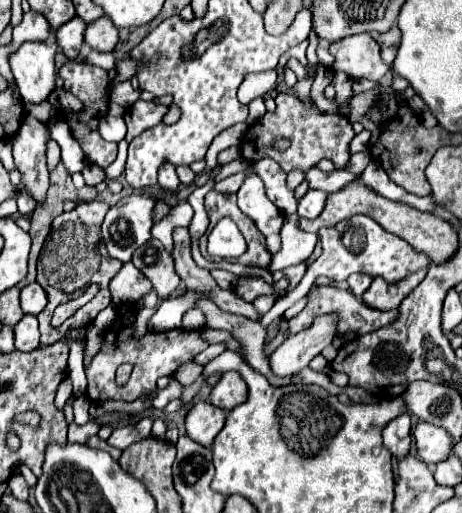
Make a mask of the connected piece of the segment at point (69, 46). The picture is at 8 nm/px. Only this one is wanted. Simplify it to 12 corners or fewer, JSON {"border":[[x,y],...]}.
{"border":[[74,16],[54,30],[68,60],[76,60],[84,40],[84,20]]}

